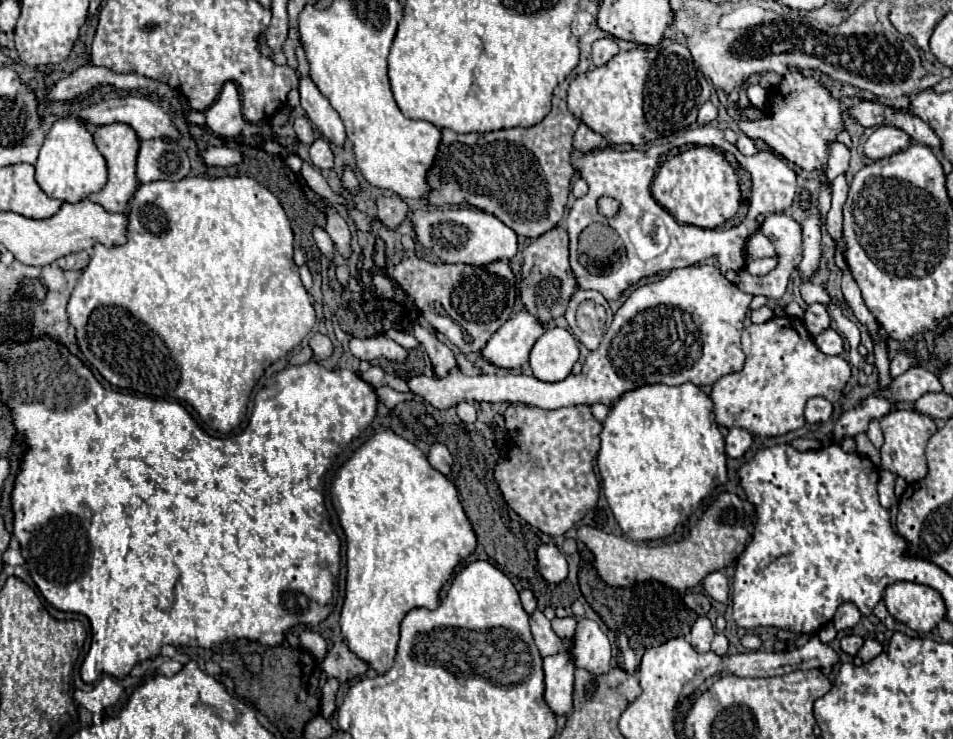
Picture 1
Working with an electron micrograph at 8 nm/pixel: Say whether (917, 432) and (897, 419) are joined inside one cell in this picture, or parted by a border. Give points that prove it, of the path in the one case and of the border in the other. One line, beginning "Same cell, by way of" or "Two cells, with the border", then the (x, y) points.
Same cell, by way of (903, 429)

